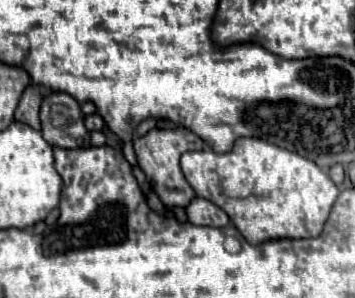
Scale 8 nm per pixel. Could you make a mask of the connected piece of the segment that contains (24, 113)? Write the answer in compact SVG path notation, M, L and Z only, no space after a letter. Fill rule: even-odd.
M28 84L28 88L22 94L22 100L16 108L16 120L22 120L26 124L30 124L32 128L40 130L40 102L42 102L42 90L36 84Z

